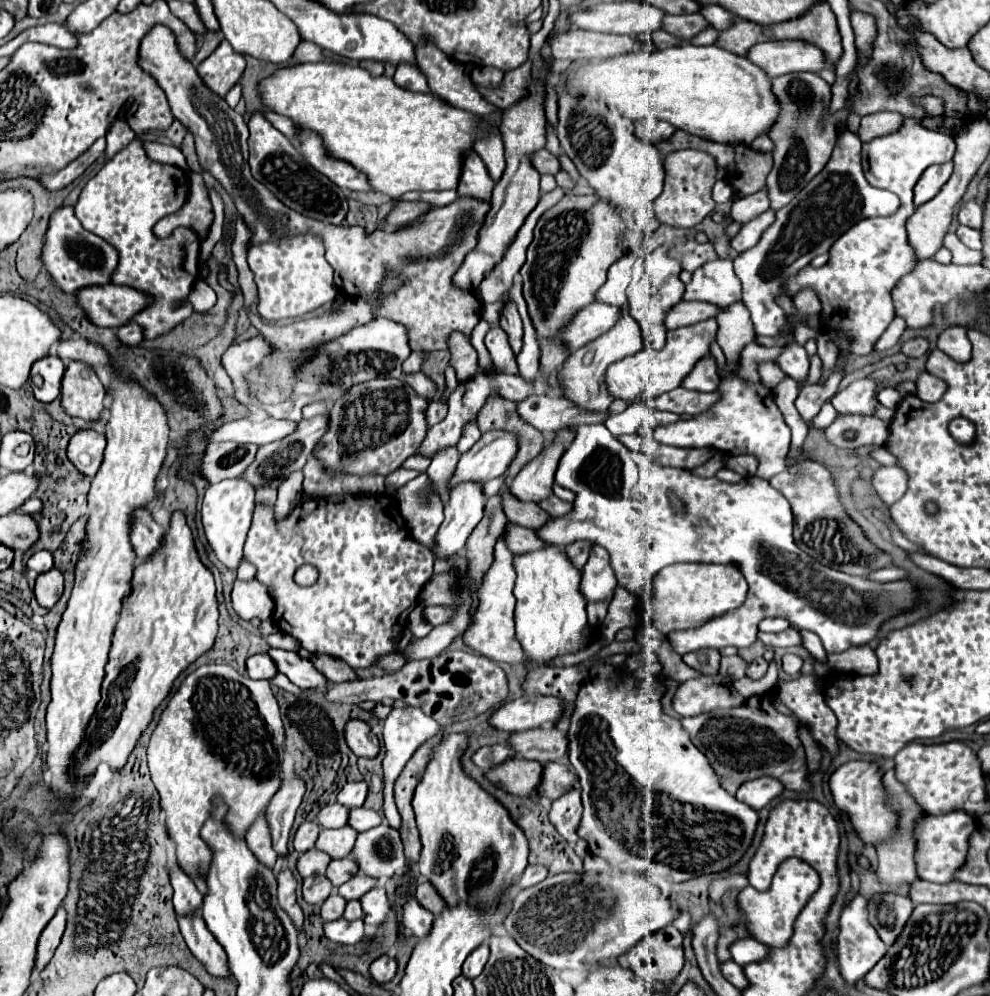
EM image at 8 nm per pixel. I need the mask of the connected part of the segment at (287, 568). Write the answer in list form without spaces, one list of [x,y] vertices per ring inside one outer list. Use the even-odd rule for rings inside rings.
[[[343,493],[343,495],[331,495],[331,497],[301,497],[299,505],[287,513],[283,519],[275,517],[275,507],[273,505],[265,505],[259,503],[255,507],[253,513],[253,523],[251,529],[247,533],[247,541],[245,541],[245,559],[249,563],[255,565],[257,573],[255,579],[259,583],[263,583],[267,587],[267,593],[271,595],[271,599],[275,601],[275,613],[273,613],[273,625],[281,631],[287,633],[291,637],[295,637],[303,649],[307,649],[313,655],[331,655],[337,657],[341,661],[345,661],[347,665],[351,665],[353,669],[369,669],[373,667],[381,657],[395,653],[395,637],[407,627],[407,615],[411,613],[411,609],[417,607],[419,601],[419,593],[423,591],[423,585],[433,577],[433,555],[431,551],[421,545],[419,541],[415,541],[409,531],[403,525],[403,517],[397,509],[397,503],[393,497],[387,495],[377,495],[377,497],[365,497],[365,495],[351,495],[351,493]],[[301,565],[313,565],[319,571],[317,583],[311,587],[301,587],[295,583],[293,575],[297,571],[297,567]]]

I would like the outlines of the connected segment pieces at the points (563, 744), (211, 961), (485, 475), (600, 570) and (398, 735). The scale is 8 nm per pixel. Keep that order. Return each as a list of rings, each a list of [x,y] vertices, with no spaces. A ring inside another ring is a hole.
[[[537,727],[513,733],[509,737],[509,745],[517,757],[533,759],[539,763],[559,761],[563,755],[567,755],[567,737],[555,727]]]
[[[201,913],[179,919],[179,929],[185,937],[189,951],[203,963],[207,973],[221,979],[231,977],[231,971],[227,967],[227,955],[223,947],[215,941],[215,937],[209,933],[209,929],[203,925]]]
[[[487,431],[461,455],[451,485],[459,481],[489,481],[507,473],[519,451],[519,437],[509,431]]]
[[[593,547],[589,561],[583,567],[581,593],[587,601],[599,601],[613,595],[617,585],[615,571],[611,567],[611,557],[605,547]]]
[[[395,707],[395,709],[389,713],[389,717],[385,719],[383,737],[385,737],[387,755],[385,755],[385,759],[383,759],[383,773],[385,773],[385,789],[383,789],[383,793],[385,793],[385,805],[383,805],[383,811],[385,811],[385,821],[387,821],[391,827],[395,827],[395,829],[399,829],[401,817],[399,817],[399,813],[397,813],[397,809],[395,809],[395,803],[393,803],[393,783],[395,783],[395,779],[399,777],[399,773],[403,771],[405,763],[409,761],[409,757],[411,757],[427,739],[431,739],[431,737],[433,737],[435,733],[439,733],[439,731],[441,731],[441,725],[439,725],[433,717],[425,715],[419,707]]]

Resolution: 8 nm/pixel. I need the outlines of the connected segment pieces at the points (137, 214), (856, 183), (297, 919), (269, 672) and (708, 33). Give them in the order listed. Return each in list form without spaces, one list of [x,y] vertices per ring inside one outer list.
[[[135,139],[123,147],[103,169],[85,185],[75,205],[75,217],[79,223],[117,247],[121,259],[113,277],[117,285],[129,285],[133,289],[153,295],[153,305],[133,317],[143,331],[145,339],[155,339],[167,333],[193,313],[187,303],[189,291],[197,279],[199,269],[199,237],[191,229],[175,229],[167,239],[153,235],[153,225],[169,213],[175,213],[187,199],[189,181],[185,173],[175,165],[163,165],[143,155],[141,141]]]
[[[843,131],[837,139],[831,161],[819,171],[807,187],[803,187],[789,205],[775,213],[775,223],[763,233],[759,243],[733,261],[735,273],[743,283],[743,303],[751,311],[755,333],[774,336],[785,329],[785,313],[777,307],[775,297],[783,293],[781,285],[789,275],[809,265],[815,255],[827,253],[829,247],[849,227],[867,217],[891,215],[899,207],[897,195],[875,189],[861,171],[861,141],[851,131]]]
[[[283,869],[279,873],[277,881],[279,881],[279,905],[291,917],[293,925],[297,927],[297,931],[301,935],[305,935],[305,931],[303,931],[303,911],[301,911],[297,899],[295,899],[295,887],[297,887],[297,883],[295,883],[291,871],[289,869]]]
[[[253,655],[247,659],[245,665],[251,679],[273,679],[277,673],[275,663],[267,655]]]
[[[707,25],[707,29],[699,31],[697,37],[691,39],[691,43],[693,45],[711,45],[711,43],[715,43],[715,39],[717,39],[717,29],[711,27],[711,25]]]

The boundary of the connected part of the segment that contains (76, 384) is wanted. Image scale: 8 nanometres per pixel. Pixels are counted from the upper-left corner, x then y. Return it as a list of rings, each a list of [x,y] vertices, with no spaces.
[[[69,363],[63,375],[61,387],[61,403],[65,411],[73,417],[81,417],[85,421],[97,421],[101,417],[105,387],[99,381],[93,367],[85,363]]]

